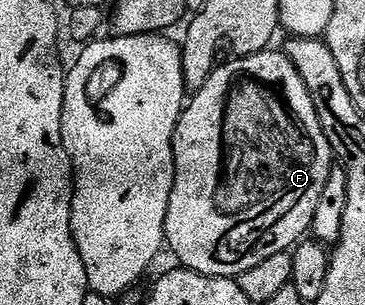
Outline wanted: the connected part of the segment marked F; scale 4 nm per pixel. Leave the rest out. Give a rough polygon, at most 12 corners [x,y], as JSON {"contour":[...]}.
{"contour":[[281,50],[174,130],[165,246],[234,279],[313,225],[336,156]]}

